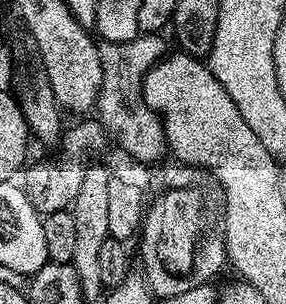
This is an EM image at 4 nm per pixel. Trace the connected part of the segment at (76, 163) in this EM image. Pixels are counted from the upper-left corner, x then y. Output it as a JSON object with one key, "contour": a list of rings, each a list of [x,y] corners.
{"contour":[[[90,119],[79,120],[82,121],[79,125],[74,125],[71,129],[69,126],[63,132],[60,142],[63,153],[59,157],[54,157],[51,161],[38,161],[25,170],[25,173],[27,172],[26,181],[24,180],[26,197],[39,214],[55,213],[61,209],[69,210],[74,204],[76,195],[80,191],[80,183],[86,174],[87,162],[82,161],[82,157],[88,156],[93,149],[104,148],[106,141],[108,145],[108,134],[102,128],[102,122],[97,119],[86,120]]]}

